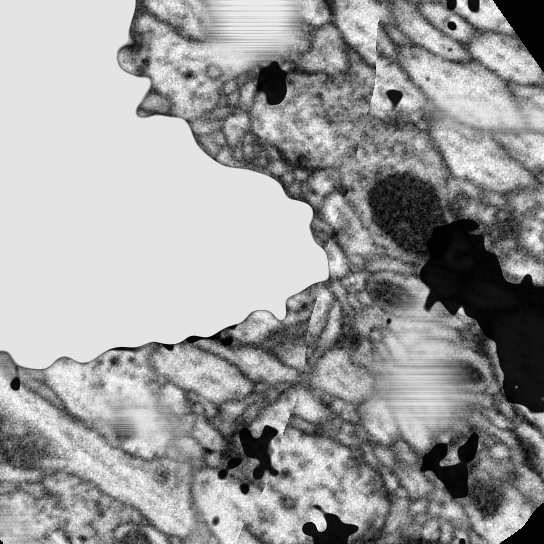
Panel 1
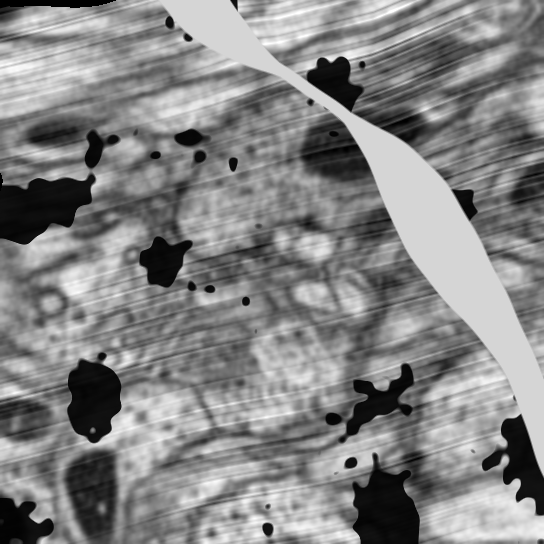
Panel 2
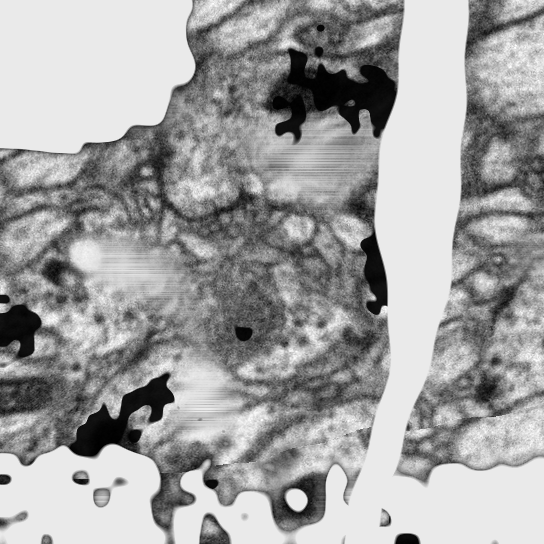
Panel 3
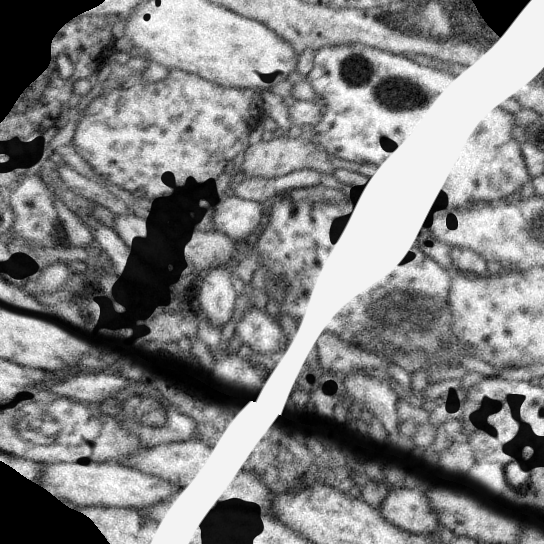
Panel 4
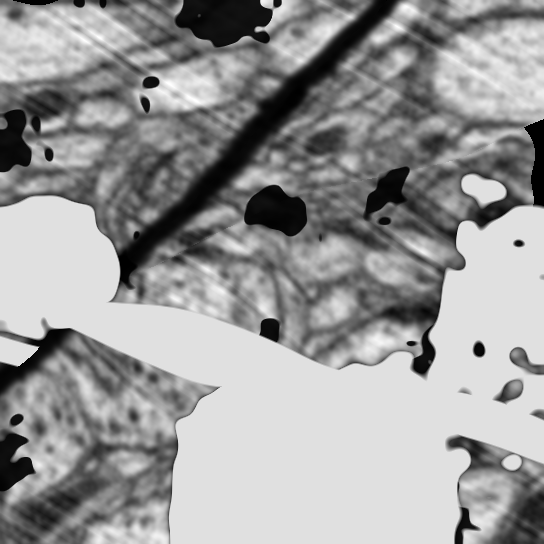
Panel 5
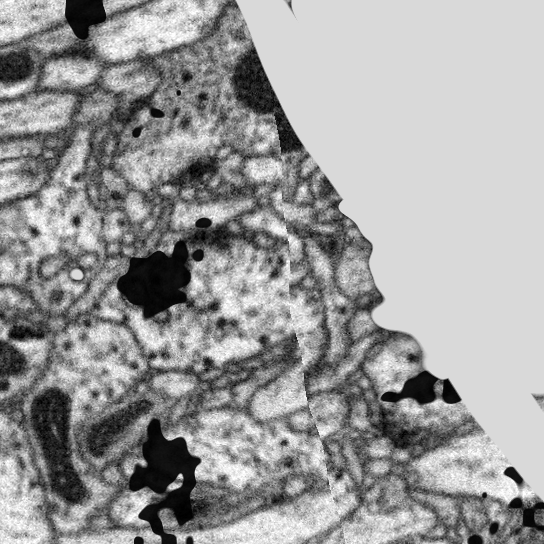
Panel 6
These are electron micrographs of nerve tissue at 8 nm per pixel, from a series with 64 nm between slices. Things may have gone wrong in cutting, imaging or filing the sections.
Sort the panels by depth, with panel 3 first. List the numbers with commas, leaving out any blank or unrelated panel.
3, 4, 2, 1, 6, 5

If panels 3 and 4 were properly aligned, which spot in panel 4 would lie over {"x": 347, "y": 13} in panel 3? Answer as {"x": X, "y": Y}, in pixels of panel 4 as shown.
{"x": 108, "y": 417}

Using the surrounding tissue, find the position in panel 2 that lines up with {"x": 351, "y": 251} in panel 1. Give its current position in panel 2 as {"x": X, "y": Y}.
{"x": 329, "y": 222}

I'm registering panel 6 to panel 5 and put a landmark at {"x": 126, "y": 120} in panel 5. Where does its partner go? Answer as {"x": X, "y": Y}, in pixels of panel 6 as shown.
{"x": 100, "y": 71}

